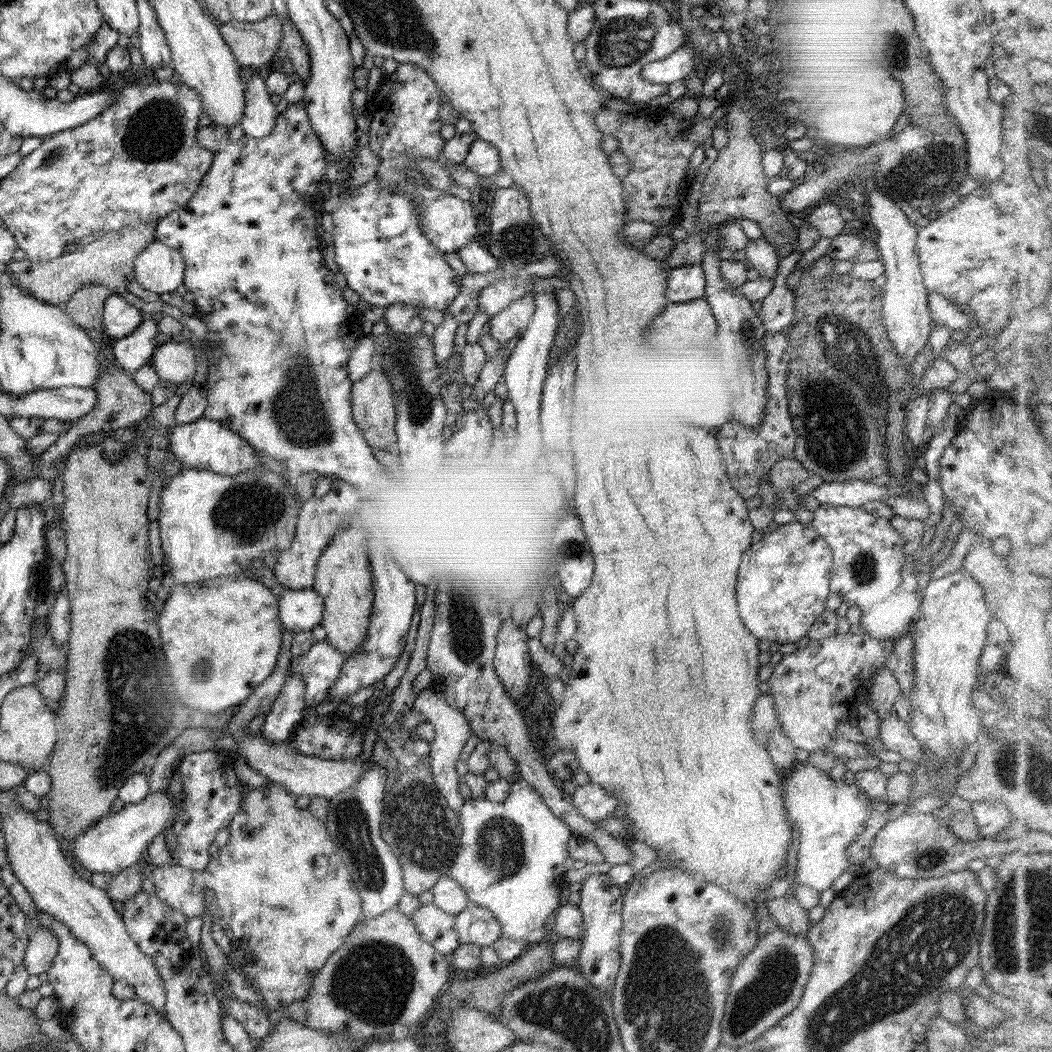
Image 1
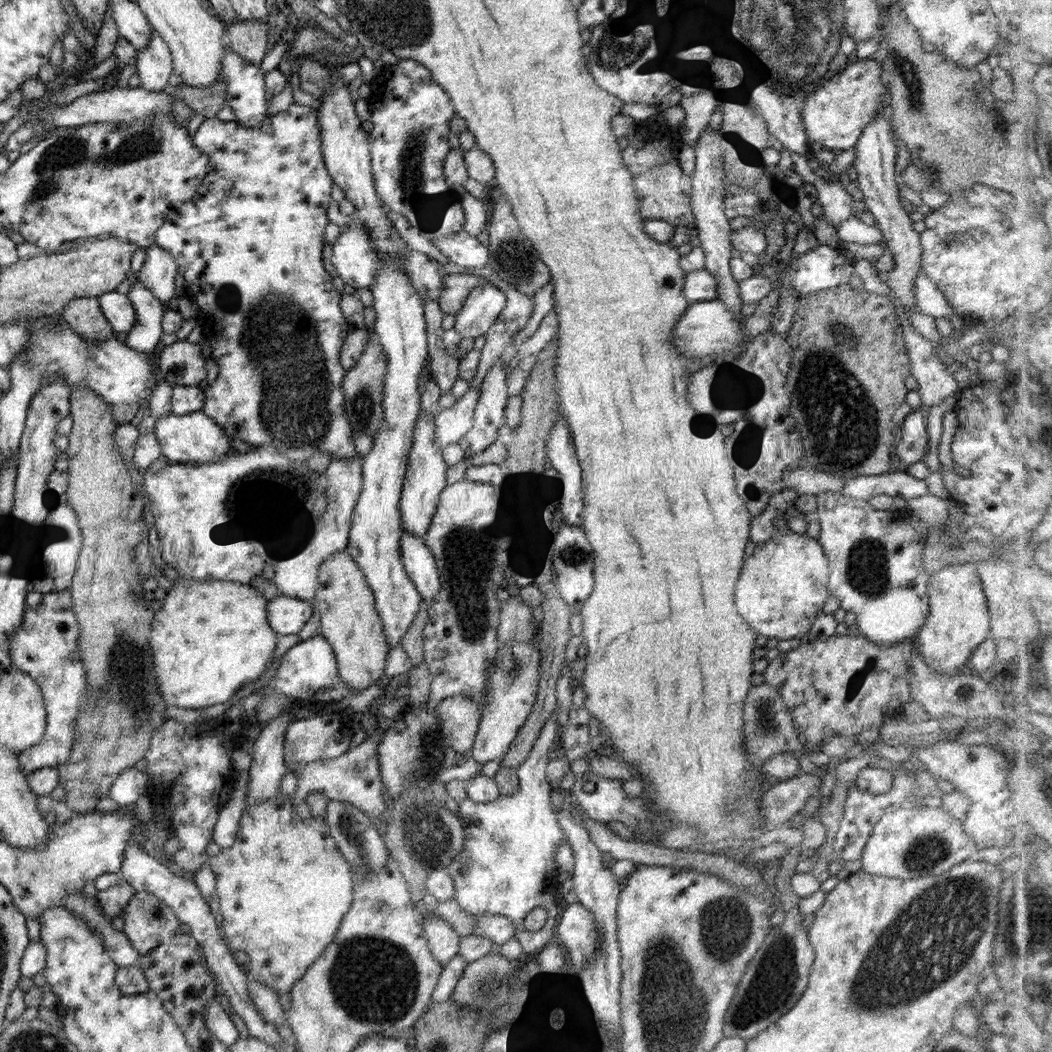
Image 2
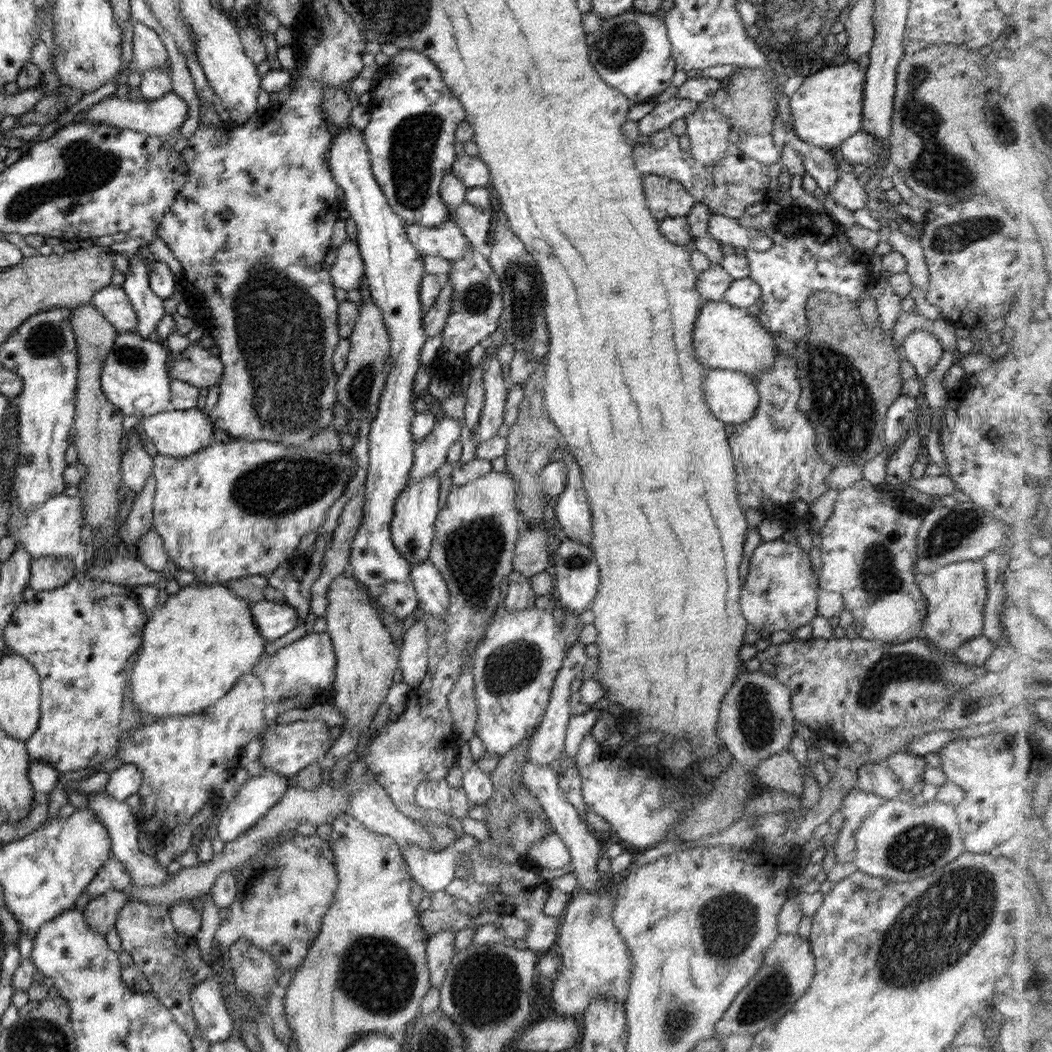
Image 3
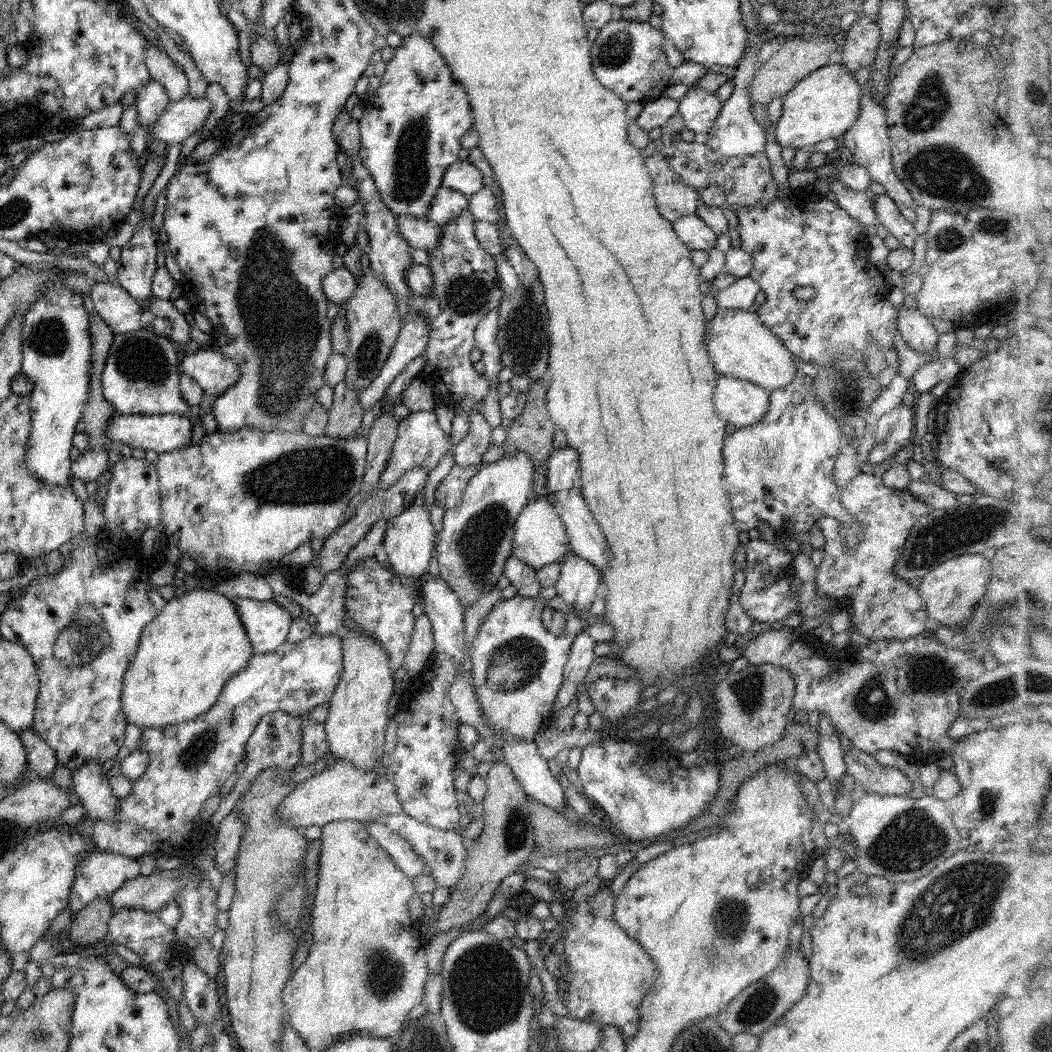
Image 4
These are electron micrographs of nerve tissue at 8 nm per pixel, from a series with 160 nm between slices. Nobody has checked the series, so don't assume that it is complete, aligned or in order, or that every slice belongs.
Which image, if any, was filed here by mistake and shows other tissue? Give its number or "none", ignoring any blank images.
none

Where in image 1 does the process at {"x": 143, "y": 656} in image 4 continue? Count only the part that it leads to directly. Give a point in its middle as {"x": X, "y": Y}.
{"x": 222, "y": 638}

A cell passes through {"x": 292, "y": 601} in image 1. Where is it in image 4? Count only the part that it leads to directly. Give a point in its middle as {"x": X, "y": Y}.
{"x": 267, "y": 623}

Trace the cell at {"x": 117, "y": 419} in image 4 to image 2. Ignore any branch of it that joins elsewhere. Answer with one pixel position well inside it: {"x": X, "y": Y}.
{"x": 195, "y": 439}

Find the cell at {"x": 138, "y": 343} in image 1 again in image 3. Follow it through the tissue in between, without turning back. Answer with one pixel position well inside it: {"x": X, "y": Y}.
{"x": 150, "y": 308}

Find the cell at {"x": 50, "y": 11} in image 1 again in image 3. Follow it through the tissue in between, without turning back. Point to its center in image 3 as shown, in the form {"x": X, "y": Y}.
{"x": 6, "y": 29}

